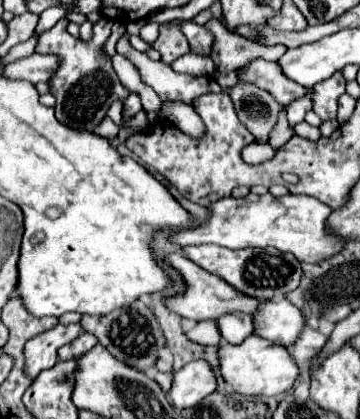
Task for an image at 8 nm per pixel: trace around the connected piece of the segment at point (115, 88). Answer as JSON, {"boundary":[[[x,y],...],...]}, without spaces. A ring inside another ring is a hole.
{"boundary":[[[62,18],[56,22],[56,26],[52,30],[44,32],[38,38],[36,52],[38,54],[54,54],[60,58],[60,66],[48,82],[50,94],[54,94],[54,98],[56,98],[54,110],[56,110],[58,120],[70,128],[94,130],[102,122],[102,118],[106,116],[110,104],[118,98],[124,100],[128,96],[128,90],[120,84],[110,58],[104,56],[104,52],[100,50],[104,40],[110,36],[112,20],[100,18],[94,24],[94,38],[90,42],[82,42],[82,40],[72,38],[68,34],[66,26],[68,26],[68,18]]]}

